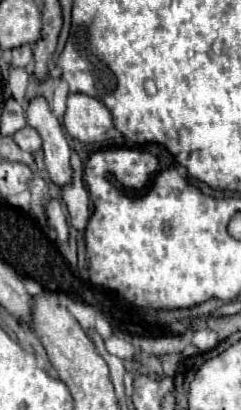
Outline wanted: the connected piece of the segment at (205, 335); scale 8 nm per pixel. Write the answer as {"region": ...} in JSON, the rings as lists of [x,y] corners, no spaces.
{"region":[[[200,329],[192,337],[192,345],[200,351],[208,351],[208,349],[216,347],[216,333],[210,329]]]}

